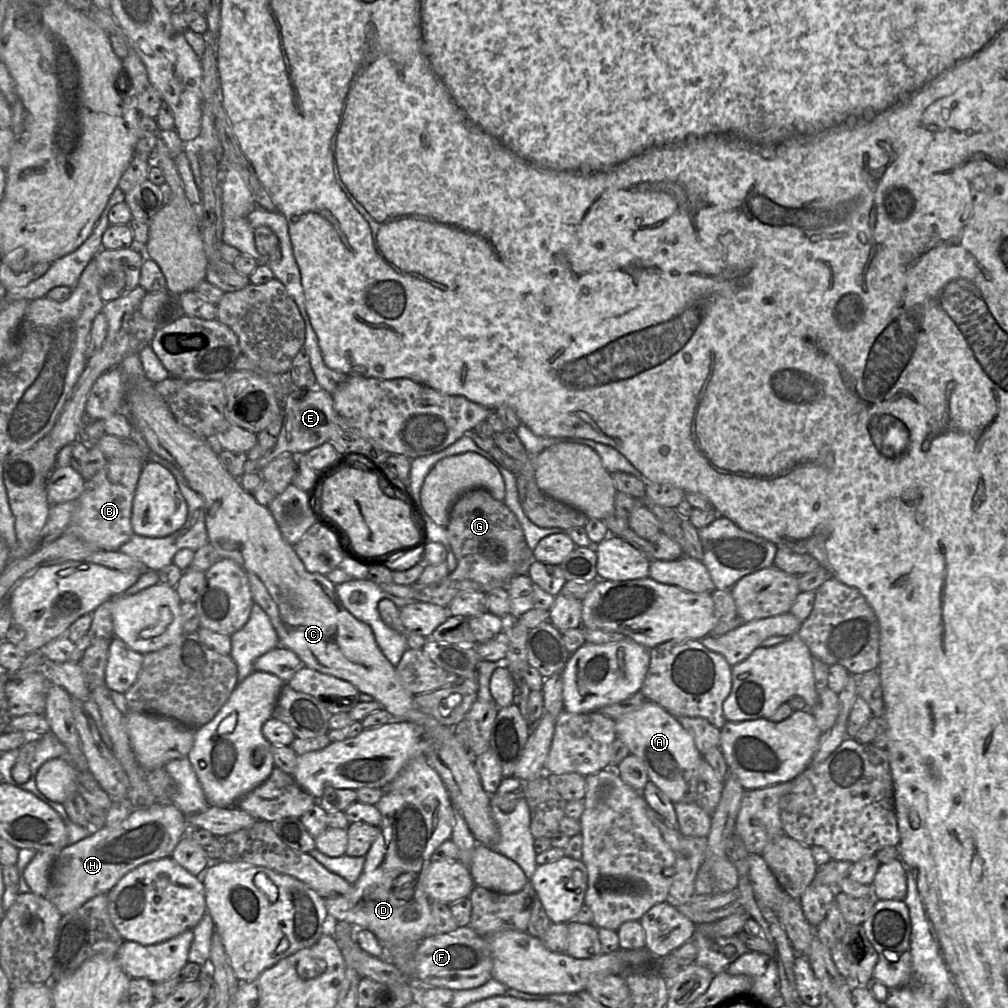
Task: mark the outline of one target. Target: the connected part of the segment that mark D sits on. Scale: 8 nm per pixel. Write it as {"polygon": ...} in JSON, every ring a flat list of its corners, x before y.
{"polygon":[[425,756,410,760,399,775,382,787,381,791,382,796,375,804,381,813,379,834,365,855,361,875,352,884,348,893,324,900,331,918,348,922,355,928,358,926,371,931,386,951,402,943,420,942,427,935,432,922,431,900,425,893,423,880,432,862,431,856,435,849,451,839,454,806,443,781,438,773,427,764]]}

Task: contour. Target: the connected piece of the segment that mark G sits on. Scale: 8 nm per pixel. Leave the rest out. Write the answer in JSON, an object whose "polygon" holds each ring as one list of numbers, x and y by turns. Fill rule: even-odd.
{"polygon":[[473,489,462,494,452,506,449,522,446,526,447,538,457,560,453,572,442,580,432,584,414,583,414,600,447,607,459,593,477,591,487,593,496,588,506,588,511,579,518,575,522,561,534,561,533,552,525,541,524,533,515,514,485,489]]}

